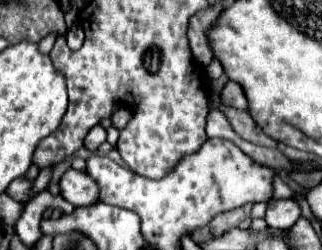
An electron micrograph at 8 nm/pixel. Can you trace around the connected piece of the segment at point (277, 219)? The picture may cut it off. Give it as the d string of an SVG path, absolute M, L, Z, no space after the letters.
M271 200L267 204L265 212L265 222L271 228L281 228L289 230L301 216L301 208L297 206L295 200Z

